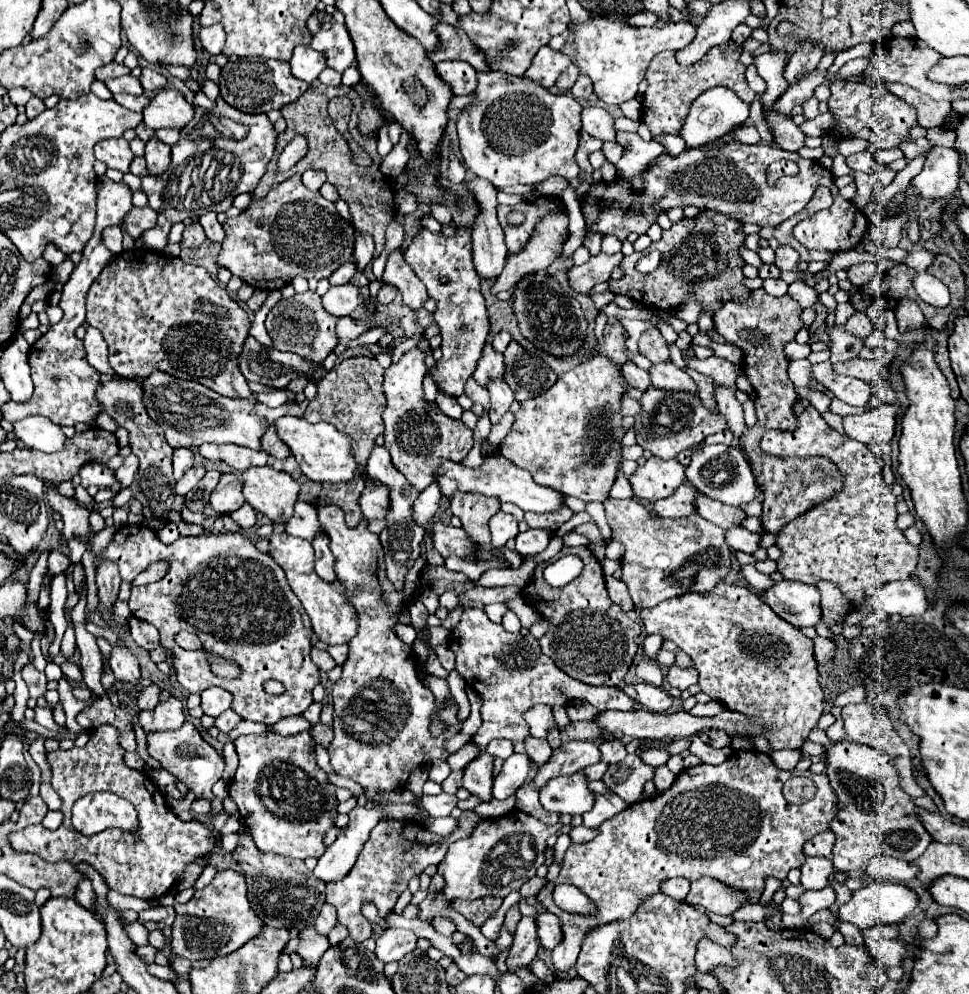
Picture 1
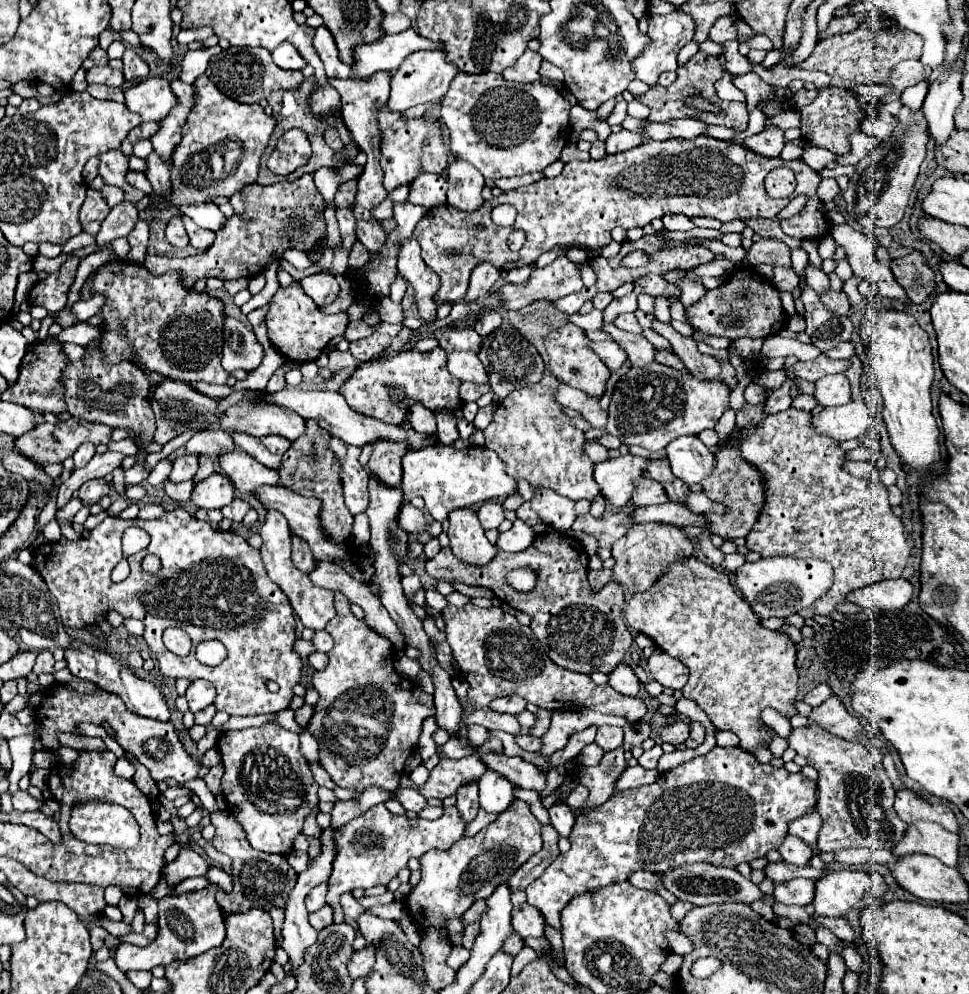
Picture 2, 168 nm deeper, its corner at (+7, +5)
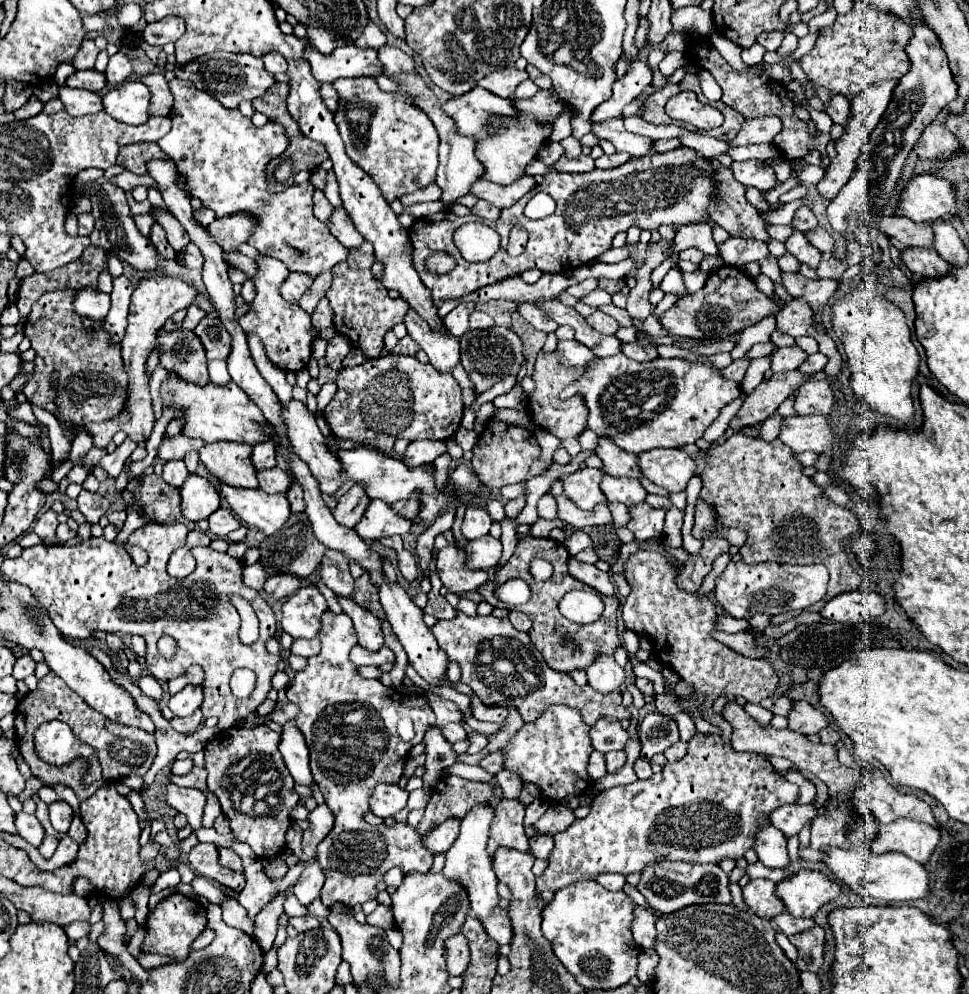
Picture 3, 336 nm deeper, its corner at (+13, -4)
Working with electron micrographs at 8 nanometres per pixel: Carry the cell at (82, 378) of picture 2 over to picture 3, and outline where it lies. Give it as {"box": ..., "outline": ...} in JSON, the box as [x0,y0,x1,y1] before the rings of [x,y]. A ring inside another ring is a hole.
{"box":[22,289,128,425],"outline":[[[62,289],[62,291],[44,293],[38,301],[34,301],[32,311],[24,323],[24,337],[30,339],[32,349],[36,351],[36,359],[34,359],[34,371],[28,375],[28,381],[22,385],[22,393],[32,405],[38,405],[76,425],[88,425],[88,423],[112,419],[122,411],[128,391],[128,375],[124,371],[124,363],[120,357],[120,345],[112,343],[110,333],[106,333],[104,329],[104,319],[90,319],[78,315],[72,305],[74,295],[76,289]],[[52,371],[58,373],[56,387],[50,387],[48,383]]]}

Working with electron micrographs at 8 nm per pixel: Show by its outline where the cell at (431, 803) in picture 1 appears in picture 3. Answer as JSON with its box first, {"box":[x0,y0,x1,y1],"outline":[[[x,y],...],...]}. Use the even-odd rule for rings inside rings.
{"box":[370,783,408,819],"outline":[[[378,783],[370,795],[370,811],[382,819],[394,817],[402,807],[406,807],[408,791],[396,783]]]}

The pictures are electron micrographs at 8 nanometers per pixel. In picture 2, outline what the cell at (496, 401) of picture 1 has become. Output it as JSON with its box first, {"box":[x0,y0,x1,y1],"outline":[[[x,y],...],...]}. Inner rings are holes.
{"box":[448,352,488,384],"outline":[[[452,352],[448,354],[448,370],[458,380],[470,380],[476,384],[488,384],[488,372],[484,364],[472,352]]]}

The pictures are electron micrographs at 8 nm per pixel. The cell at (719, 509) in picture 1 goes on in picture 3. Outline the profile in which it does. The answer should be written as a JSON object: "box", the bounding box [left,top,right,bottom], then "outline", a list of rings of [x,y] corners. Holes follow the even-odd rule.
{"box":[596,437,642,477],"outline":[[[598,437],[598,445],[596,445],[596,455],[602,459],[604,463],[604,471],[614,475],[614,477],[642,477],[640,469],[638,469],[638,459],[636,455],[630,455],[622,449],[618,449],[614,445],[614,441]]]}

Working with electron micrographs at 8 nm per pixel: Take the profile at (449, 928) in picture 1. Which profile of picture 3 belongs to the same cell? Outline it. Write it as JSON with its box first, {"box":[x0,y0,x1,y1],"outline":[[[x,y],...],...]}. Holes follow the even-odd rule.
{"box":[446,933,468,975],"outline":[[[462,933],[450,937],[446,941],[446,959],[447,970],[450,975],[464,975],[468,967],[468,943]]]}

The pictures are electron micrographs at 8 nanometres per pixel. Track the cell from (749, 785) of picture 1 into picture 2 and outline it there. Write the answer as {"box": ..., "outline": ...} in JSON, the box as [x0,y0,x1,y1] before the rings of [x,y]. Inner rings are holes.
{"box":[526,746,818,932],"outline":[[[716,746],[706,756],[684,762],[664,774],[654,784],[626,790],[622,796],[614,794],[608,802],[598,806],[590,814],[580,814],[570,834],[570,850],[560,854],[544,874],[526,888],[528,904],[536,906],[546,922],[560,932],[560,910],[576,896],[592,890],[600,890],[612,882],[628,880],[636,870],[668,872],[682,864],[708,862],[714,866],[736,868],[742,862],[764,858],[768,852],[778,850],[780,842],[788,836],[788,822],[814,810],[818,802],[818,786],[802,772],[790,774],[786,768],[774,768],[762,764],[754,754],[742,748]]]}

